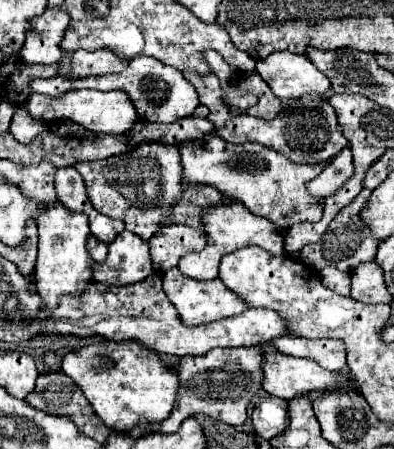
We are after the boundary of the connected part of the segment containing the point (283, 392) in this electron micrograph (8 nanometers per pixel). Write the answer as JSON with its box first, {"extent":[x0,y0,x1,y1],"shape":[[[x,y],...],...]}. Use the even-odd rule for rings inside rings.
{"extent":[263,343,355,401],"shape":[[[269,343],[263,345],[263,391],[289,401],[295,395],[337,391],[337,389],[341,389],[341,385],[347,385],[349,389],[355,391],[355,385],[351,383],[349,377],[341,377],[339,373],[331,373],[331,371],[319,367],[313,359],[301,359],[301,357],[283,355],[281,351],[275,351],[275,347],[271,347]]]}

